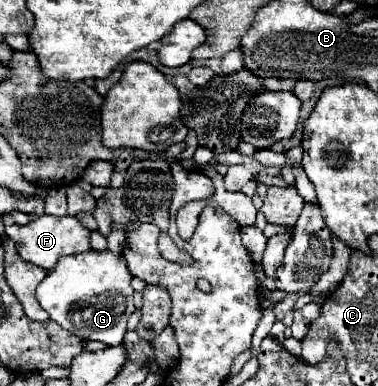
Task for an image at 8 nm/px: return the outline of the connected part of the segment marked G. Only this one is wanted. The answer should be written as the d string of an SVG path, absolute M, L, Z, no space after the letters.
M87 251L83 255L61 257L59 263L39 283L35 297L49 313L49 319L85 341L101 341L115 347L123 341L127 321L135 311L131 273L121 255L111 251Z

